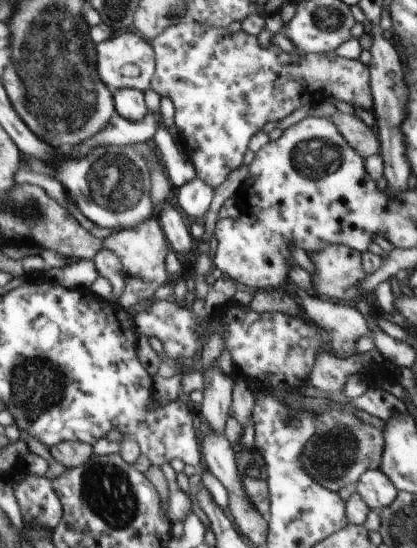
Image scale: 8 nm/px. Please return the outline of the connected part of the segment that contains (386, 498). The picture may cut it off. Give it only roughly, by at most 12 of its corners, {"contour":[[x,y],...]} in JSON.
{"contour":[[381,469],[353,487],[370,509],[393,504],[398,490]]}

